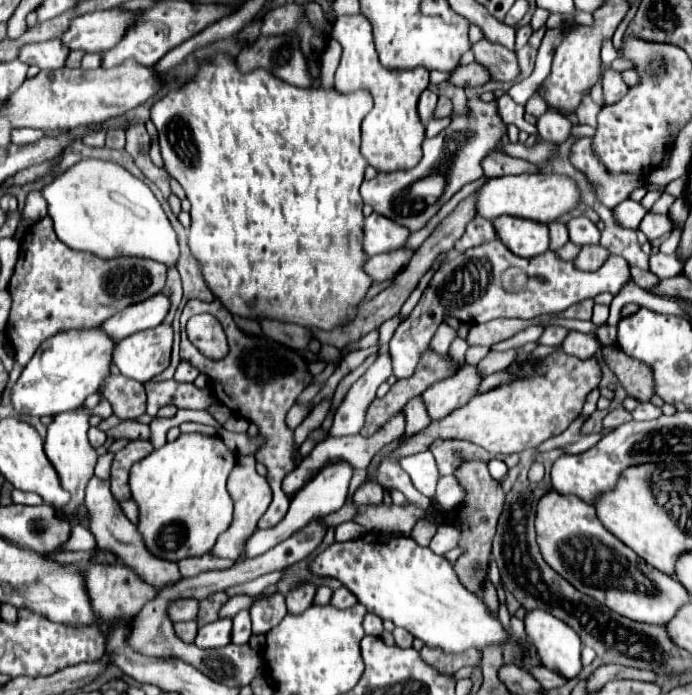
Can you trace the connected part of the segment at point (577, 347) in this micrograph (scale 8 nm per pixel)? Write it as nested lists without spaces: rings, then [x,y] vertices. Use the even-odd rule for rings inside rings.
[[[569,331],[567,335],[567,343],[563,343],[563,351],[567,355],[579,357],[579,359],[587,359],[593,357],[599,349],[599,341],[595,337],[595,333],[591,335],[583,335],[579,331]]]

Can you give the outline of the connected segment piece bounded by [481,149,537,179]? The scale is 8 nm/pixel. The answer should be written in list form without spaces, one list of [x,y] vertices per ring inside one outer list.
[[[491,151],[483,161],[481,161],[483,173],[487,179],[491,177],[503,177],[503,175],[521,175],[521,173],[537,173],[537,167],[529,161],[515,159],[503,151]]]

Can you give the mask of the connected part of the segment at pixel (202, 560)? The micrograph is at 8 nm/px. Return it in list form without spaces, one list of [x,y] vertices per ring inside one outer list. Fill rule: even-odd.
[[[207,553],[203,557],[183,559],[177,565],[179,565],[179,571],[181,571],[183,577],[195,577],[195,575],[199,575],[203,571],[209,571],[209,569],[227,569],[227,567],[233,565],[233,561],[229,561],[229,559],[217,559],[211,553]]]

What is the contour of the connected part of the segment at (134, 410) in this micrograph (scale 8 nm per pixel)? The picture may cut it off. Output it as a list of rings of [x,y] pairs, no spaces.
[[[109,373],[99,393],[111,403],[119,419],[137,419],[145,413],[145,387],[135,379],[125,379],[119,373]]]

